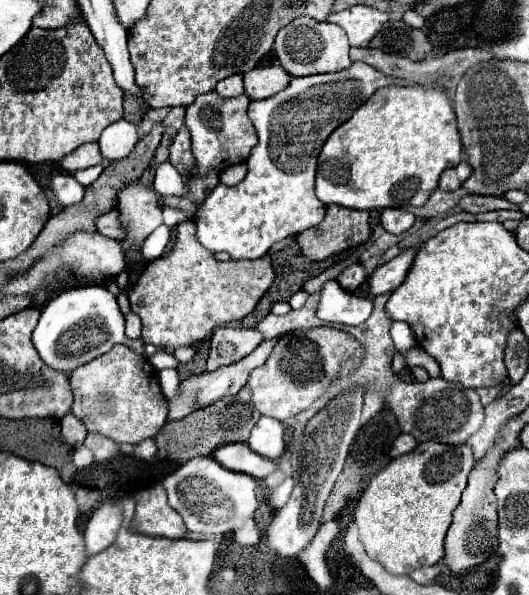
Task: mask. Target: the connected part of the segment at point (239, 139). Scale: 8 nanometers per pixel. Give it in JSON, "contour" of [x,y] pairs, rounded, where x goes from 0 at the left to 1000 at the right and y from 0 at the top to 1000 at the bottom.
{"contour":[[[408,155],[371,161],[367,175],[352,182],[352,212],[363,229],[363,259],[374,272],[374,289],[389,292],[397,282],[412,289],[439,276],[465,272],[473,252],[488,242],[488,225],[469,198],[473,165],[465,158],[450,165],[420,165]]]}

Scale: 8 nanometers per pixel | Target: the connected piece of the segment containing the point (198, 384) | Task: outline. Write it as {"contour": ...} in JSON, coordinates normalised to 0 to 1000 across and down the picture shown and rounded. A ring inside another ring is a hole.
{"contour":[[[526,568],[495,575],[480,592],[473,592],[465,602],[457,602],[457,605],[435,612],[435,615],[420,615],[420,618],[412,618],[412,622],[405,622],[405,625],[382,625],[382,629],[374,629],[374,632],[359,632],[359,635],[344,639],[340,655],[336,655],[336,666],[333,666],[329,672],[318,672],[318,706],[321,706],[321,709],[325,709],[325,706],[340,706],[340,703],[363,696],[367,689],[389,686],[389,682],[397,682],[397,679],[408,676],[408,672],[420,672],[420,669],[427,669],[427,666],[446,662],[446,659],[469,642],[473,625],[476,625],[480,618],[495,615],[495,612],[507,605],[507,598],[510,598],[522,571],[526,571]]]}

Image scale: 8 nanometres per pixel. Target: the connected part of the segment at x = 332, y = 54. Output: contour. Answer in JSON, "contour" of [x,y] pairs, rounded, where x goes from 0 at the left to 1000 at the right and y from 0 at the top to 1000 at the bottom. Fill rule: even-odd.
{"contour":[[[578,27],[552,34],[544,44],[537,44],[526,54],[522,71],[518,71],[518,87],[522,87],[533,114],[548,128],[590,128],[590,124],[654,118],[665,108],[658,84],[662,84],[662,74],[658,74],[654,54],[647,54],[647,47],[639,47],[639,40],[597,37]]]}

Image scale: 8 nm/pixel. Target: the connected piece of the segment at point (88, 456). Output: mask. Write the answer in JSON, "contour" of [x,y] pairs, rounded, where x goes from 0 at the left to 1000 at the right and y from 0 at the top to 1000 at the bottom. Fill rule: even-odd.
{"contour":[[[144,750],[140,753],[140,783],[144,787],[163,787],[174,776],[178,776],[178,766],[174,766],[174,760],[163,750]]]}

